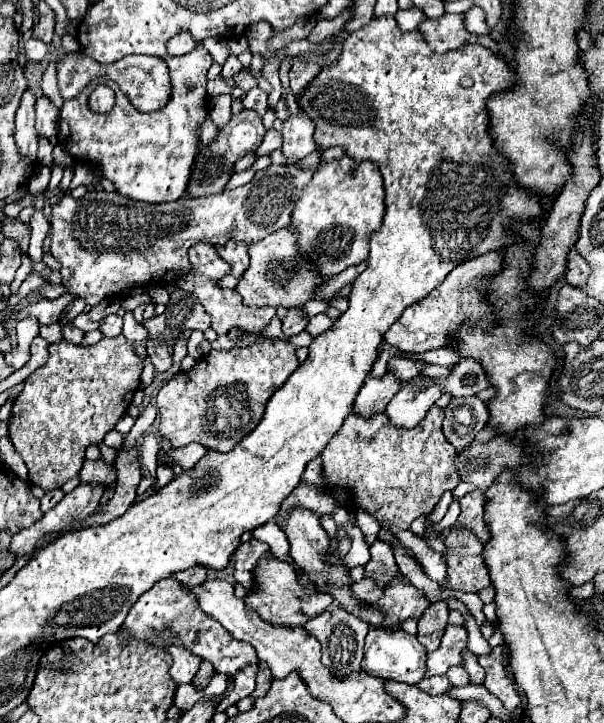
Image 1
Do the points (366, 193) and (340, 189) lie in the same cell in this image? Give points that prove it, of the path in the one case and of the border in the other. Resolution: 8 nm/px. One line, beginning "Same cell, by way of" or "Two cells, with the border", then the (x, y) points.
Same cell, by way of (354, 194)

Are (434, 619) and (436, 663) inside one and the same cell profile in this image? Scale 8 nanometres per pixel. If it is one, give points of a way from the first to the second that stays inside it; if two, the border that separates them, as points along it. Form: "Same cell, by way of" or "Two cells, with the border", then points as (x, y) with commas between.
Two cells, with the border (427, 652), (432, 652), (438, 649), (443, 634), (445, 633), (446, 627), (449, 625)

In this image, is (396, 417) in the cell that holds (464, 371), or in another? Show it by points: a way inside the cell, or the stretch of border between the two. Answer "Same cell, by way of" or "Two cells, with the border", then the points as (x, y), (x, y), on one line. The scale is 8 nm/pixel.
Two cells, with the border (408, 384), (411, 388), (414, 388), (416, 391), (421, 391), (431, 387), (437, 387), (443, 394)

